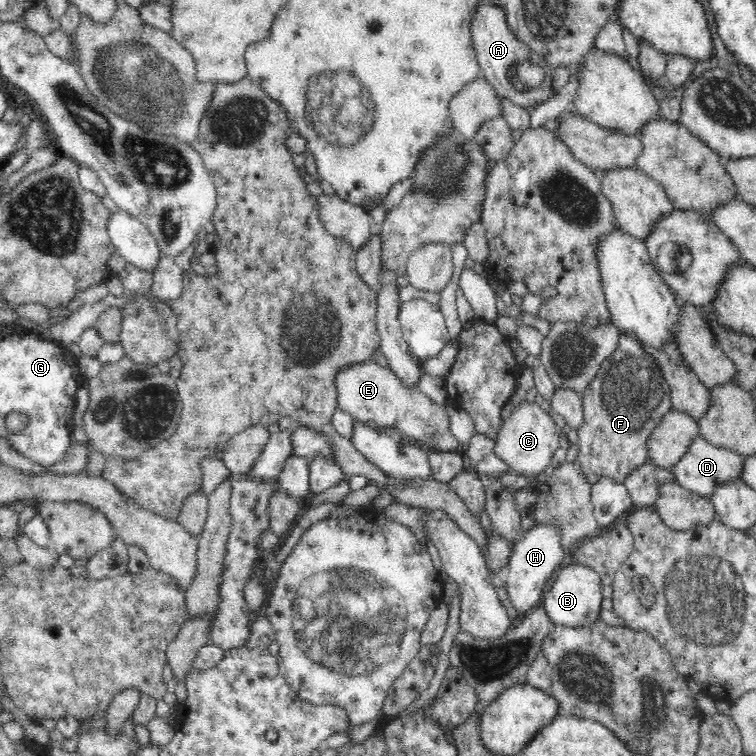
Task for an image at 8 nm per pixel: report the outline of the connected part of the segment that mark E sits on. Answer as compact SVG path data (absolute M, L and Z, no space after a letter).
M371 359L347 366L340 369L340 372L335 376L335 385L337 386L339 409L348 412L354 420L373 424L379 429L387 429L396 435L402 434L404 438L415 442L427 451L456 451L456 448L460 445L456 438L452 436L450 417L446 413L445 407L432 402L426 394L420 391L418 385L407 386L407 384L404 384L402 379L389 366L382 367Z

